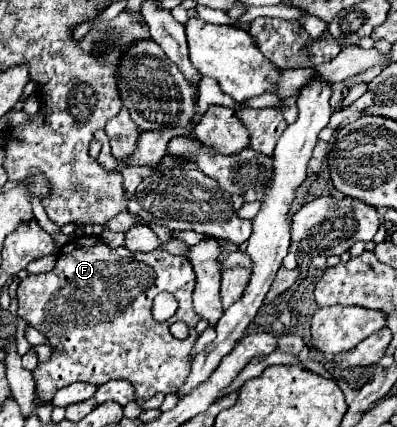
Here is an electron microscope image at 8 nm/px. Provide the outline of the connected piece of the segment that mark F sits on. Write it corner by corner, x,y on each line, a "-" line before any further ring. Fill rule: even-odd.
96,235
76,237
66,243
56,259
56,267
48,273
28,275
18,287
18,315
50,339
54,355
48,363
40,363
34,369
36,391
44,403
50,403
60,387
74,381
86,381
92,385
102,385
110,379
126,379
136,389
136,401
148,401
158,391
174,393
180,389
190,375
190,351
198,333
194,331
200,317
192,309
192,291
196,285
196,273
186,257
170,255
164,249
154,249
150,253
132,253
126,247
110,247
-
168,291
180,303
180,309
168,321
156,321
152,317
154,297
-
174,321
184,321
190,329
186,339
176,339
168,327

